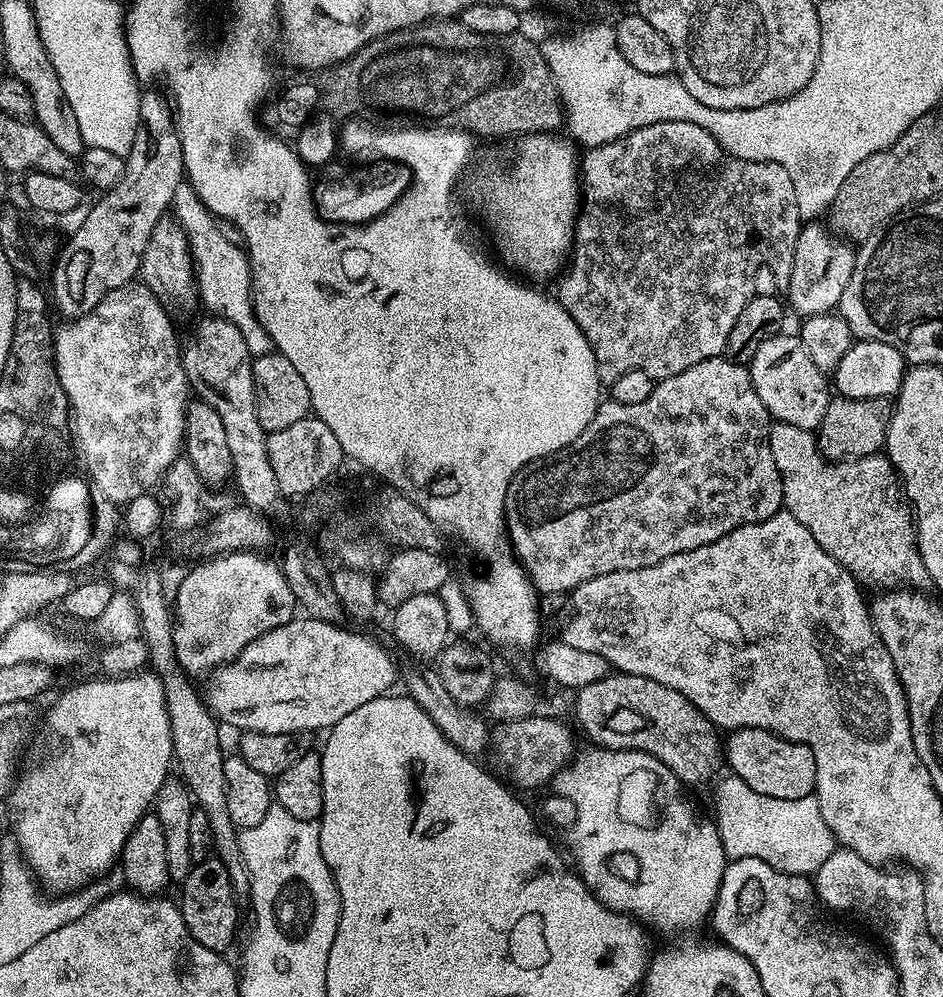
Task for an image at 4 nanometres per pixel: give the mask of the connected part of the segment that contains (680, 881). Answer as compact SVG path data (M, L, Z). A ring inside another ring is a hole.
M588 746L590 748L577 751L572 759L565 764L564 769L552 779L550 785L551 791L557 796L568 798L570 802L577 807L577 814L571 827L567 829L568 844L572 847L572 856L576 859L574 863L575 871L578 873L585 886L589 888L604 903L607 908L613 908L615 912L631 914L641 924L649 929L657 928L660 932L684 932L687 928L696 928L700 923L707 921L712 915L712 906L716 903L716 895L718 894L718 886L722 882L722 874L726 857L720 835L717 832L717 826L711 819L708 820L704 816L696 813L696 808L690 801L684 797L686 792L685 785L681 784L678 777L668 769L662 762L658 762L658 758L654 758L654 754L646 754L638 750L614 750L613 748L602 748L599 746ZM615 852L629 852L630 855L636 856L636 864L640 867L640 873L636 876L636 884L631 884L628 880L623 880L620 876L615 876L608 869L608 856L612 856Z

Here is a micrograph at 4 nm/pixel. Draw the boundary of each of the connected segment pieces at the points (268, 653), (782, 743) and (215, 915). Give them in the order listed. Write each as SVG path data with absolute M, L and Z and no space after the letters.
M293 618L282 626L263 632L254 638L229 664L215 669L207 677L208 689L202 696L208 711L221 725L240 728L241 733L290 734L291 732L323 733L333 728L350 710L374 702L385 695L396 680L396 660L376 640L340 628L339 623L327 624L324 620Z
M738 728L727 733L722 756L731 775L742 778L750 790L767 797L798 800L816 791L816 767L810 746L782 738L776 732L761 728Z
M218 858L197 860L179 888L178 907L186 922L186 930L190 930L190 934L198 942L202 942L202 946L221 954L227 953L227 948L231 946L232 939L236 936L238 897L232 891L230 874L226 870L226 866Z

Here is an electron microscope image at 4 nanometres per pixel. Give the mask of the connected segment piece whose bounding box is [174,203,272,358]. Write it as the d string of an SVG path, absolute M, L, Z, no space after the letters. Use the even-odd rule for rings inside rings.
M178 204L175 205L174 219L188 240L199 303L204 303L211 315L229 320L240 331L253 358L265 356L272 348L272 339L252 309L252 273L248 270L248 258L243 247L235 239L227 240L220 233L221 225L211 212L200 206L187 208L184 204Z

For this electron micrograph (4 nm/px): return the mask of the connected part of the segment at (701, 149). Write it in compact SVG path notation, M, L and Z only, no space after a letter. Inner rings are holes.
M654 122L654 126L642 126L628 136L597 148L589 148L583 154L585 156L582 156L578 164L578 172L582 177L580 211L576 214L576 224L572 230L572 251L559 277L558 299L566 314L570 314L574 322L578 322L578 330L586 334L590 350L594 350L601 385L610 386L615 380L622 378L622 374L630 374L630 370L642 370L659 382L674 374L682 374L682 370L690 370L690 366L698 362L721 355L730 330L734 330L734 322L738 322L738 314L742 314L742 306L752 300L754 278L758 269L762 266L769 267L776 276L788 276L792 269L802 217L790 174L783 166L774 162L739 160L728 155L715 136L711 136L694 122Z

